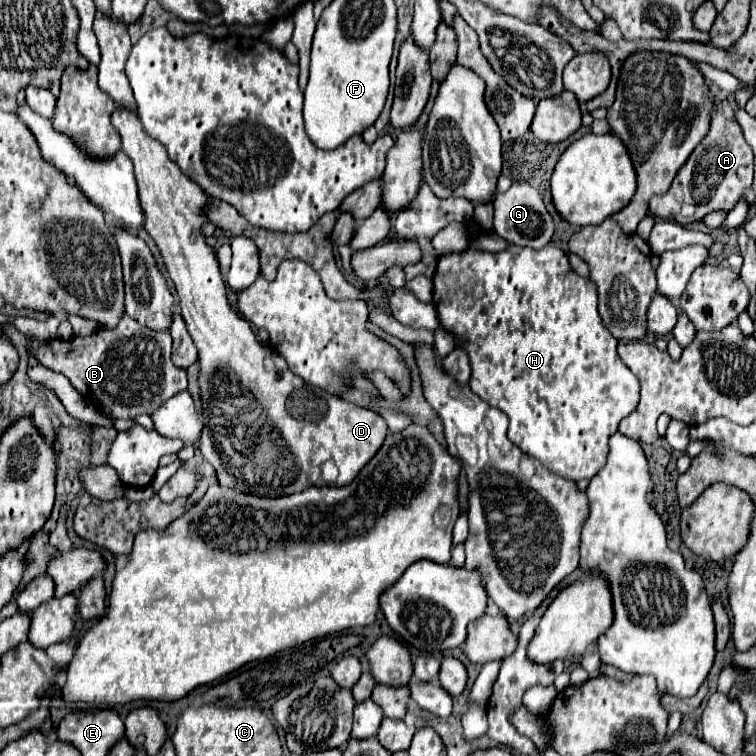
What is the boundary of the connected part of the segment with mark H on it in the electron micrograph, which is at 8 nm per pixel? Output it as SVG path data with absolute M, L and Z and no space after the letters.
M510 244L508 250L498 252L498 254L488 254L488 252L476 252L476 250L464 250L464 252L454 252L454 254L446 254L438 260L438 268L434 274L434 304L438 310L438 318L440 324L446 332L458 336L464 344L462 348L468 352L470 356L470 366L472 366L472 376L470 376L470 390L480 396L484 402L496 406L498 410L502 410L508 420L510 420L510 428L508 428L508 438L512 444L516 444L524 454L538 458L538 462L546 468L550 468L552 472L564 476L564 478L572 478L572 480L582 480L582 478L594 478L606 464L606 456L608 456L608 438L618 430L618 424L622 418L626 418L640 400L640 384L638 378L622 364L618 352L616 352L616 344L618 340L614 336L610 336L608 328L604 328L600 316L598 316L598 298L596 298L596 288L590 280L578 276L568 258L564 256L564 252L554 246L554 244L546 244L540 250L532 250L532 248L520 248Z

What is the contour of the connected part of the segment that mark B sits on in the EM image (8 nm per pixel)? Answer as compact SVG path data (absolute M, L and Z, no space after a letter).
M122 316L120 322L116 324L116 328L100 328L96 332L92 332L90 336L74 336L70 340L50 340L50 342L40 342L36 336L28 336L28 344L26 344L26 352L28 356L34 356L40 364L44 364L46 368L64 374L70 384L90 402L94 404L104 404L106 408L112 408L112 412L116 412L116 416L128 420L130 416L138 416L138 414L152 414L156 408L160 408L160 404L164 404L164 400L168 400L170 396L174 396L176 392L186 390L188 382L186 382L186 370L180 370L172 364L170 360L170 348L172 344L162 342L162 334L170 334L170 332L152 332L150 328L144 328L140 324L136 324L136 320L132 320L130 316Z

